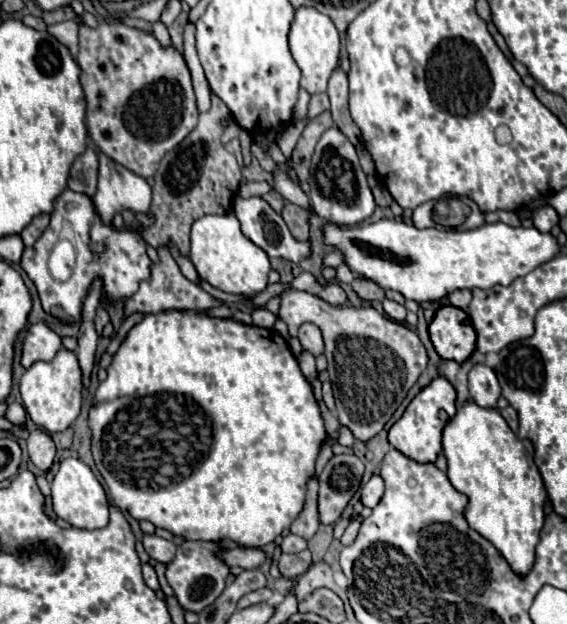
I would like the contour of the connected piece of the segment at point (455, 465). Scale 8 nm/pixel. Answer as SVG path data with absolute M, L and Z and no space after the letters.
M465 400L465 404L443 428L443 454L447 458L447 476L453 488L469 498L465 510L469 526L493 542L493 546L507 558L511 568L525 576L535 560L535 546L539 542L539 532L545 518L543 504L547 498L541 474L533 462L533 444L529 440L519 440L497 408L481 408L473 400Z

